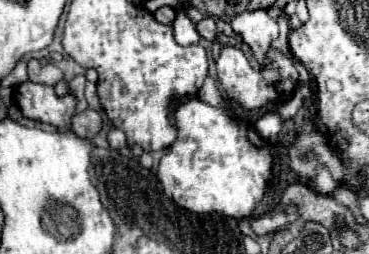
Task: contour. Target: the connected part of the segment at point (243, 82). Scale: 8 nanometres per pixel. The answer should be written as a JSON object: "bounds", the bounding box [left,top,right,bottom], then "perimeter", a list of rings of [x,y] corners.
{"bounds":[217,46,299,110],"perimeter":[[[225,46],[221,50],[221,56],[217,58],[217,78],[221,86],[225,88],[229,98],[235,98],[241,102],[247,110],[259,110],[261,106],[269,102],[285,102],[293,96],[295,86],[299,82],[299,74],[293,66],[291,60],[287,60],[281,52],[276,49],[269,51],[269,64],[263,66],[261,70],[253,70],[251,64],[247,62],[245,54],[237,46]]]}

